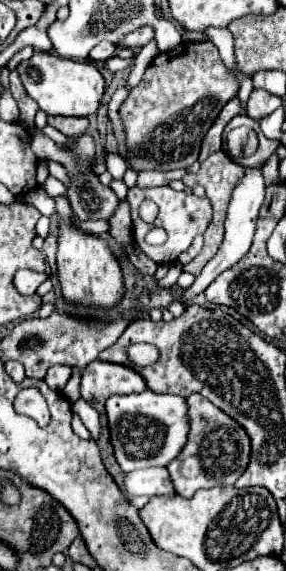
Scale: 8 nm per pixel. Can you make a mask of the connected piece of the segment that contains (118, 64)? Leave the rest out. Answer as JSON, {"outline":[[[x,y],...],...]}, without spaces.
{"outline":[[[111,57],[111,59],[107,59],[107,61],[103,61],[103,63],[99,63],[99,61],[93,61],[93,65],[97,67],[97,69],[109,69],[111,73],[117,73],[117,71],[123,71],[127,65],[131,65],[131,59],[121,59],[121,57]]]}

